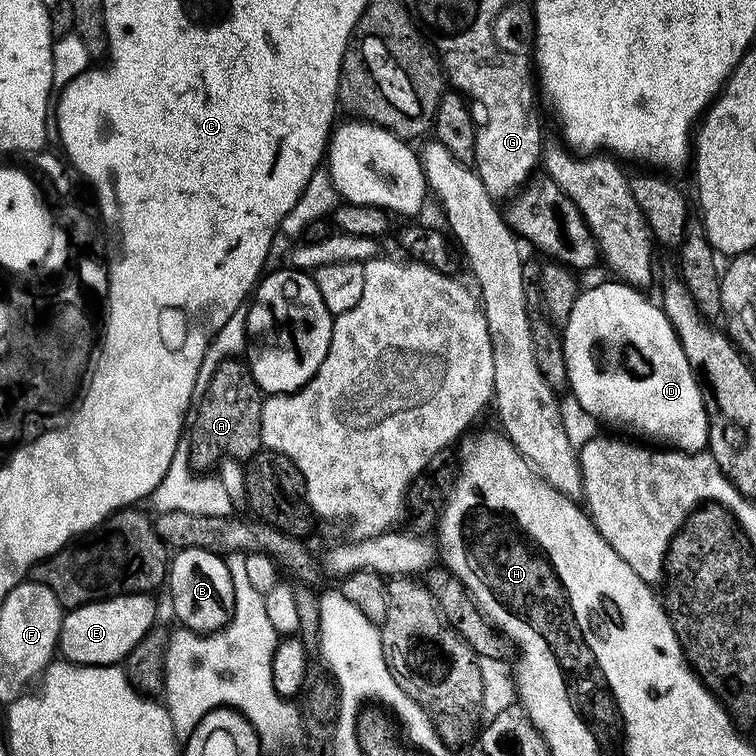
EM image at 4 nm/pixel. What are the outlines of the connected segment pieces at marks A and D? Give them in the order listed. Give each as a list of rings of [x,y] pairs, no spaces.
[[[240,358],[222,361],[210,380],[209,389],[195,405],[196,421],[190,424],[190,455],[204,470],[211,469],[223,457],[247,462],[261,451],[260,423],[264,400],[256,379],[252,377],[251,367],[242,361]]]
[[[605,282],[583,289],[570,310],[568,320],[562,325],[571,395],[582,402],[584,409],[597,421],[604,423],[605,420],[608,424],[629,428],[640,436],[649,436],[652,439],[649,441],[659,442],[672,450],[705,451],[708,447],[708,415],[696,375],[676,331],[659,303],[651,304],[643,296],[645,293],[631,284],[615,283]]]

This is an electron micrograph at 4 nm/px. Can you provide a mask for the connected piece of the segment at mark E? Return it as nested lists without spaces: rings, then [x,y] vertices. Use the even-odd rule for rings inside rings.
[[[136,592],[132,596],[114,596],[110,600],[96,600],[63,613],[60,621],[60,643],[58,652],[67,663],[85,666],[116,666],[124,661],[138,646],[138,642],[157,623],[156,604],[151,595]]]

